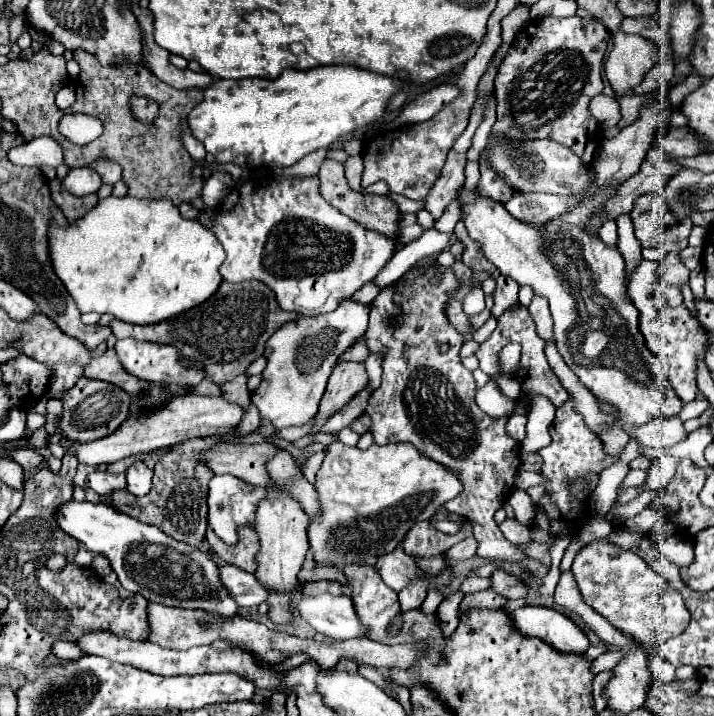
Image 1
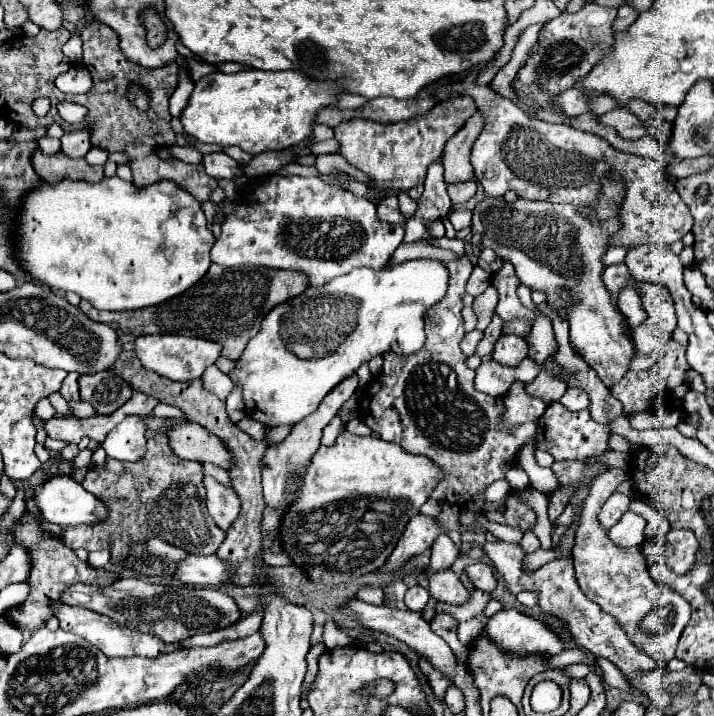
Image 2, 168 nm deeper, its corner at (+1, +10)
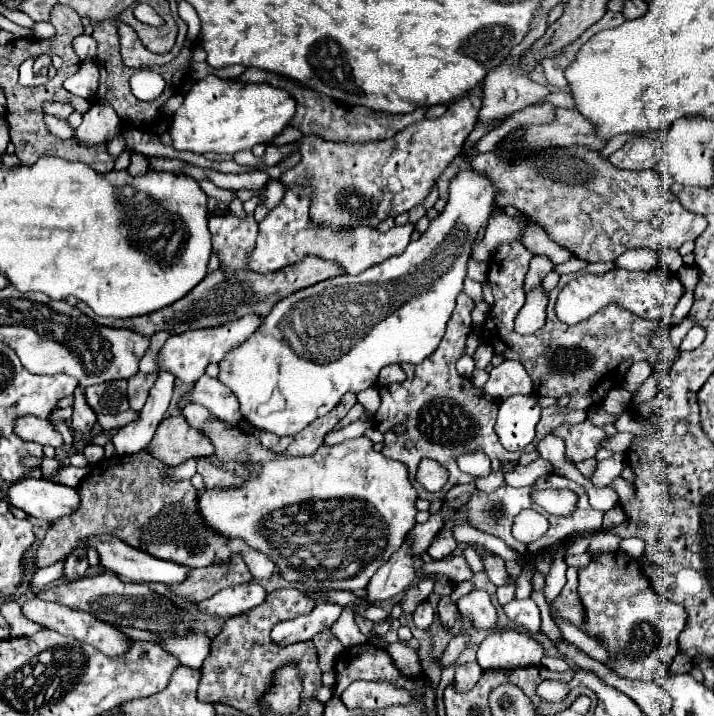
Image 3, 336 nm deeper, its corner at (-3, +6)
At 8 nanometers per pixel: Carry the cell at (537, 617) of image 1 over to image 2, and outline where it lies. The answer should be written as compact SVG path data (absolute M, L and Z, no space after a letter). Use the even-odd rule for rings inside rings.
M516 608L496 612L488 620L484 634L504 650L514 654L540 652L546 656L554 656L564 650L562 638L552 628Z

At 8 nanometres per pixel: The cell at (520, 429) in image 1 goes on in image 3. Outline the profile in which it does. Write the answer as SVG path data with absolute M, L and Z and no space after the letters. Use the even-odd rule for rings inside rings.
M512 396L508 400L500 402L498 422L496 422L496 434L506 450L524 450L534 440L534 428L540 420L542 408L536 404L536 396Z

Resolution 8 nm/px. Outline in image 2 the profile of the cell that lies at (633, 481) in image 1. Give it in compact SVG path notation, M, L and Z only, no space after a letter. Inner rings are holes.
M608 468L590 484L588 498L584 500L584 510L580 516L580 526L576 530L576 544L572 550L572 560L574 560L574 570L576 570L576 580L582 588L582 592L596 602L604 612L612 614L618 624L626 630L628 638L644 650L648 656L652 656L658 662L670 662L674 658L676 642L684 630L684 626L690 620L690 604L678 592L674 592L666 584L656 584L646 566L646 558L642 554L642 546L632 546L632 548L622 548L616 546L608 538L608 530L602 528L598 522L598 514L604 506L604 502L616 492L616 488L628 480L628 472L622 468ZM664 610L666 612L666 626L664 630L652 632L646 626L646 620L652 612Z

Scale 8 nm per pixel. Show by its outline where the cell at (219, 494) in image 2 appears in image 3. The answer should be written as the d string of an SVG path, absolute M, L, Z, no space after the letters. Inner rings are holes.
M200 458L198 460L198 474L202 474L206 488L214 488L214 486L236 486L242 484L242 478L236 476L230 470L222 470L216 464L210 462L210 458Z

